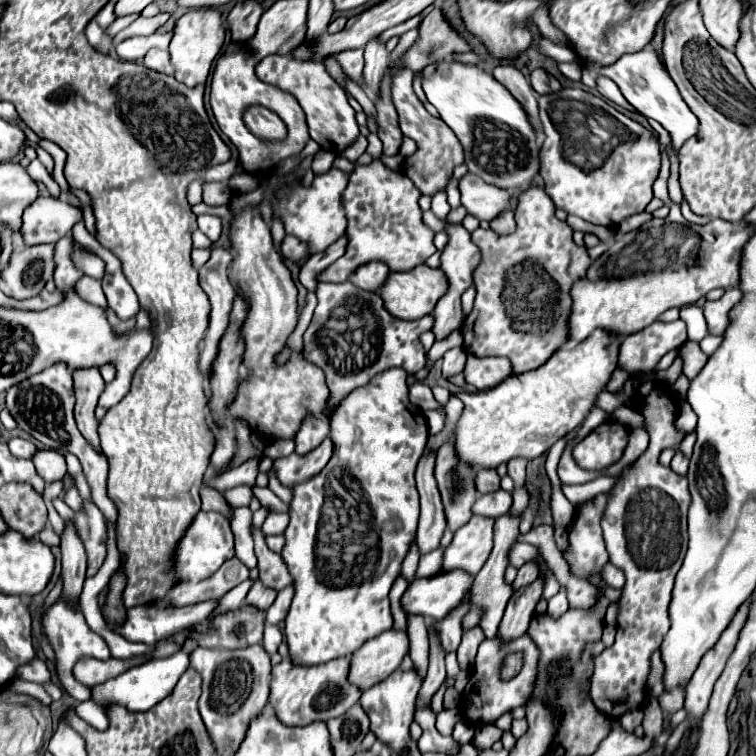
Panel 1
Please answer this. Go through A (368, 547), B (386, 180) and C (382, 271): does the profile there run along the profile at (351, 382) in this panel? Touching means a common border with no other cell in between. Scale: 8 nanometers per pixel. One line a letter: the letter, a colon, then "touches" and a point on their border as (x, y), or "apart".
A: touches (372, 377)
B: touches (333, 282)
C: touches (362, 289)

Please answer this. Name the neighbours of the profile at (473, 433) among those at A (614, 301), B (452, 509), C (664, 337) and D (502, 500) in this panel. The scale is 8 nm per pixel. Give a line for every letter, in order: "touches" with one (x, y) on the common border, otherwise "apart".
A: touches (592, 333)
B: touches (459, 459)
C: touches (618, 353)
D: apart

